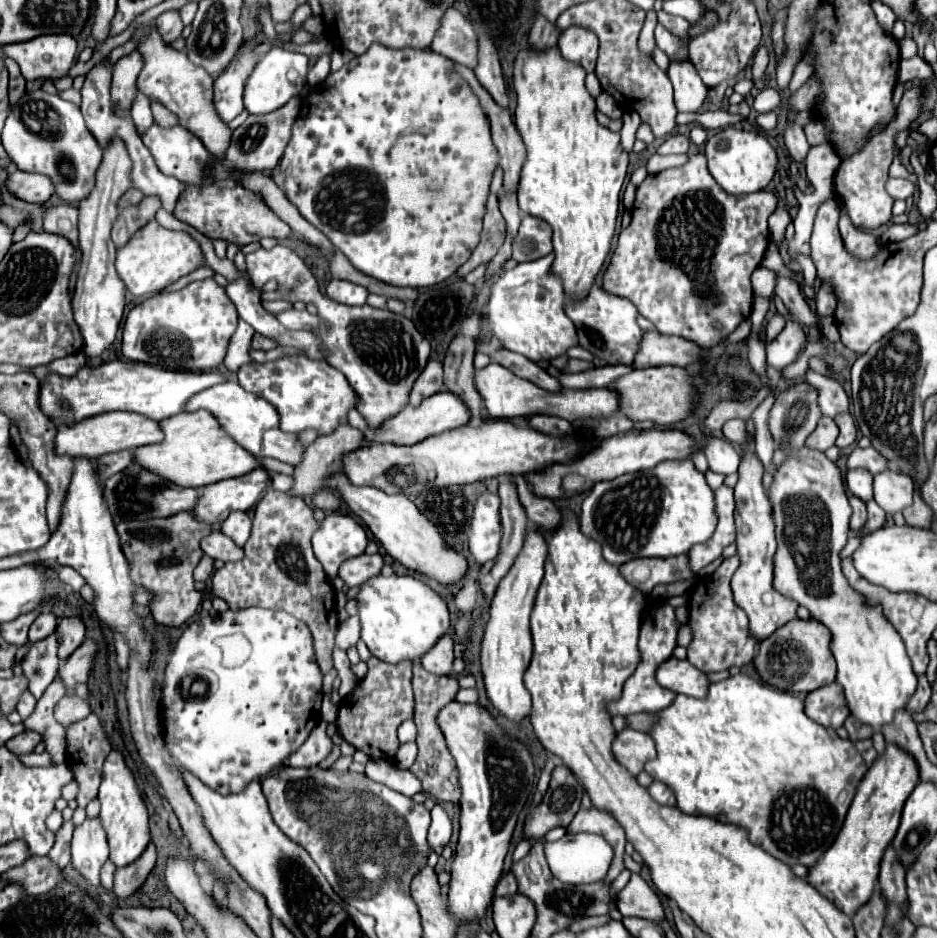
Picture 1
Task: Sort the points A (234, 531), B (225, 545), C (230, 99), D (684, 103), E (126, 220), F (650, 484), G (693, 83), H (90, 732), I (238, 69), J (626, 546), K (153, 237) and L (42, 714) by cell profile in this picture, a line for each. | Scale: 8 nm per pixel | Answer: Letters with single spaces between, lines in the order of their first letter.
A
B
C I
D G
E
F J
H
K
L

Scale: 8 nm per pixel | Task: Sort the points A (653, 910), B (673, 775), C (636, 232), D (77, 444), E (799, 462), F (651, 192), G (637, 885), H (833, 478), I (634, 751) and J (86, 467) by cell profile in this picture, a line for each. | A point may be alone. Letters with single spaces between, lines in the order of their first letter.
A G
B
C F
D
E H
I
J

